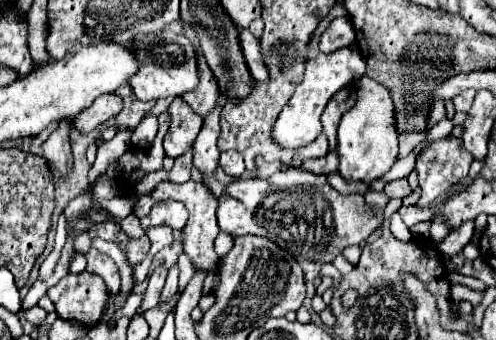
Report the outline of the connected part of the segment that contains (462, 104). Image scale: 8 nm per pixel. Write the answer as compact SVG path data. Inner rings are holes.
M464 90L462 94L458 94L454 98L454 108L456 112L468 112L472 102L474 102L474 96L476 96L476 90Z

